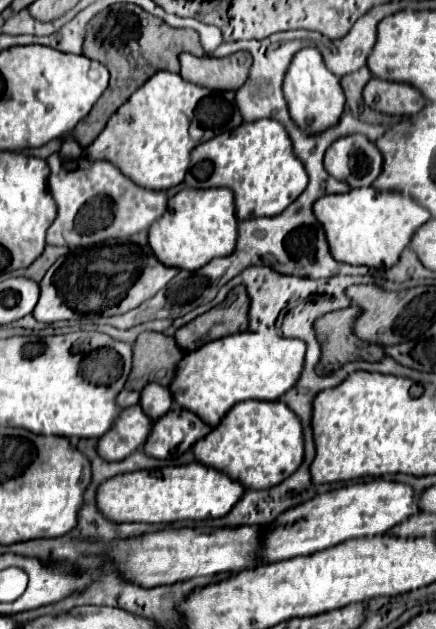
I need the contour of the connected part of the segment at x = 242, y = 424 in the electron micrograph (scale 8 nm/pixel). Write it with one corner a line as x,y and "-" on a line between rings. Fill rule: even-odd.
246,400
234,404
228,410
228,416
224,416
224,420
220,420
220,424
204,436
204,440
192,444
192,454
196,462
228,474
246,490
272,488
286,480
302,464
302,426
296,414
280,400

